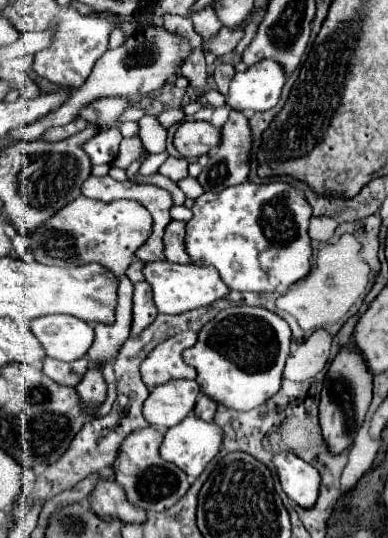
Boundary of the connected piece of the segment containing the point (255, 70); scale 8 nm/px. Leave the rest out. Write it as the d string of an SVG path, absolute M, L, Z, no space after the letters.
M261 60L245 72L237 72L231 80L227 106L241 112L269 110L279 102L283 84L287 82L285 70L277 62Z

